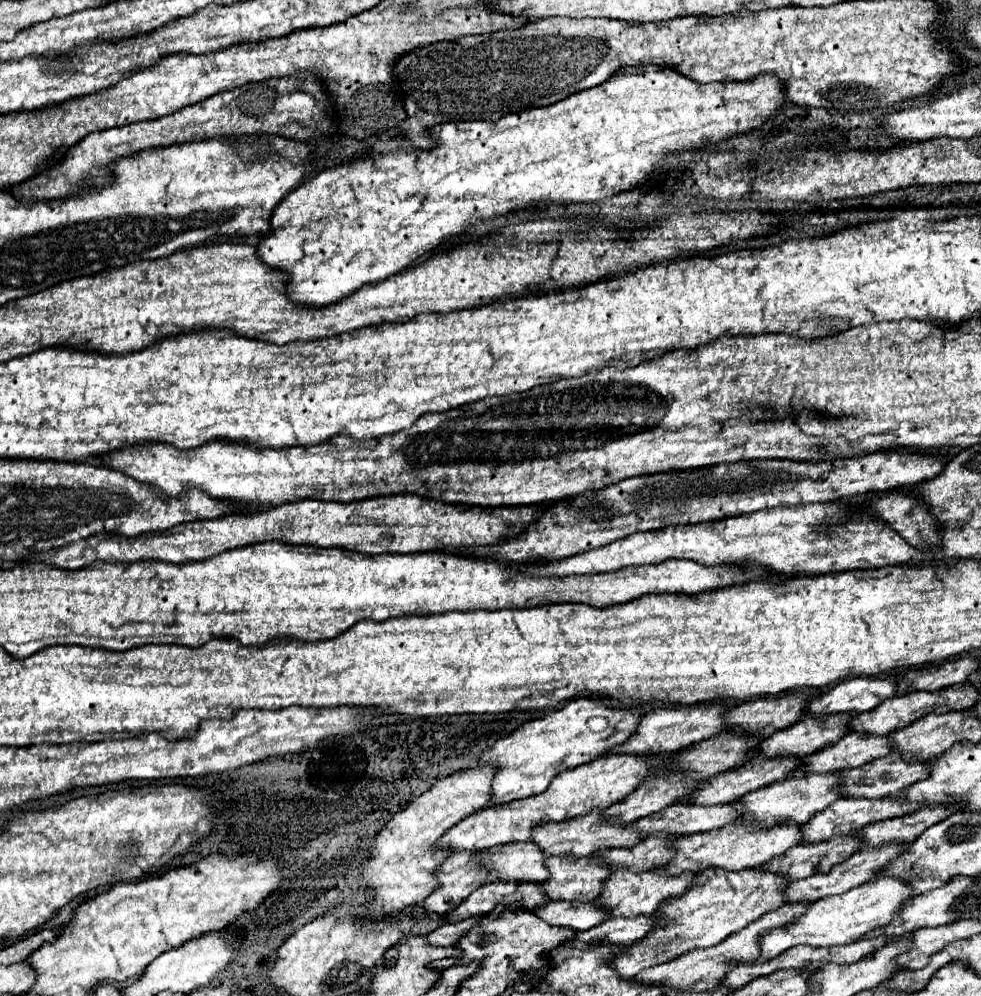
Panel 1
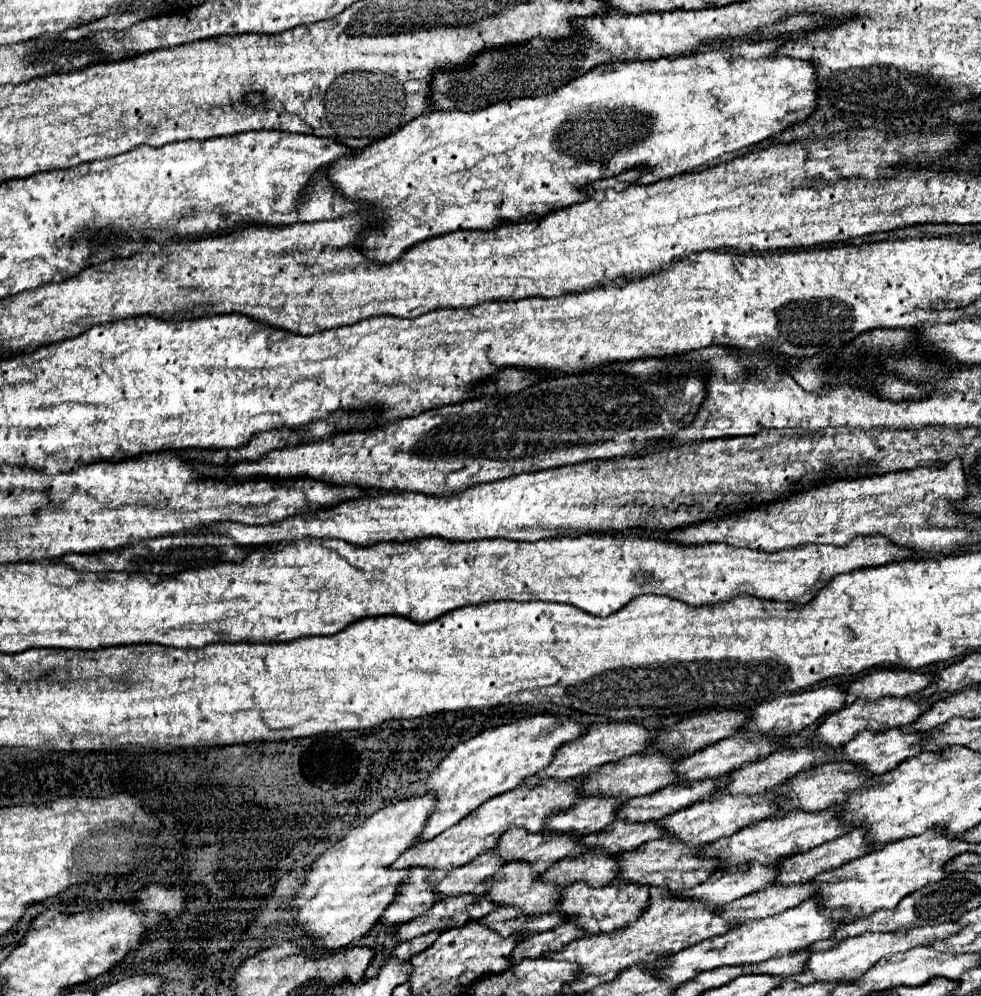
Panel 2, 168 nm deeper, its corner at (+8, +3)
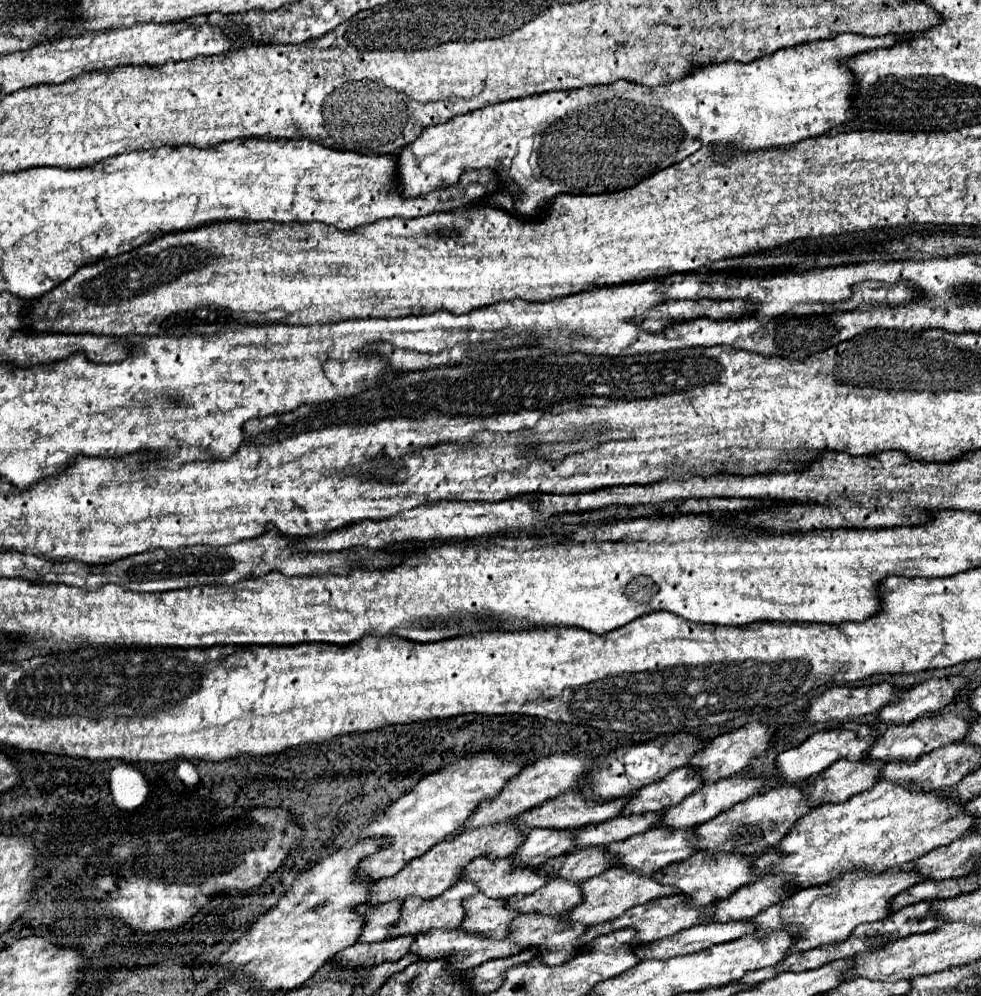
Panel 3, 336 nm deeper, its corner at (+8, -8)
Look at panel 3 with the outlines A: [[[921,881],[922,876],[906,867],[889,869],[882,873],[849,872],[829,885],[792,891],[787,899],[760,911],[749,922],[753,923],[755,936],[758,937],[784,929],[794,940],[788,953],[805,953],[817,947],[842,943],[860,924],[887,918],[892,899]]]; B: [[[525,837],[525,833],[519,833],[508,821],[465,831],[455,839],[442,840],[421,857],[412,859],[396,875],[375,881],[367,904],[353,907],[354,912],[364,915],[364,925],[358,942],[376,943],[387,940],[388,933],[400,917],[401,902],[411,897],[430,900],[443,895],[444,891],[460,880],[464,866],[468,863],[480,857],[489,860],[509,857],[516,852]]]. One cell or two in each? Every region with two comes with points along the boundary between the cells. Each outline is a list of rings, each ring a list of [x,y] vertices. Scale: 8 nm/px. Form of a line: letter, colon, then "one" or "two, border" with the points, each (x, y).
A: one
B: two, border (400, 902), (389, 900), (378, 905), (366, 904)

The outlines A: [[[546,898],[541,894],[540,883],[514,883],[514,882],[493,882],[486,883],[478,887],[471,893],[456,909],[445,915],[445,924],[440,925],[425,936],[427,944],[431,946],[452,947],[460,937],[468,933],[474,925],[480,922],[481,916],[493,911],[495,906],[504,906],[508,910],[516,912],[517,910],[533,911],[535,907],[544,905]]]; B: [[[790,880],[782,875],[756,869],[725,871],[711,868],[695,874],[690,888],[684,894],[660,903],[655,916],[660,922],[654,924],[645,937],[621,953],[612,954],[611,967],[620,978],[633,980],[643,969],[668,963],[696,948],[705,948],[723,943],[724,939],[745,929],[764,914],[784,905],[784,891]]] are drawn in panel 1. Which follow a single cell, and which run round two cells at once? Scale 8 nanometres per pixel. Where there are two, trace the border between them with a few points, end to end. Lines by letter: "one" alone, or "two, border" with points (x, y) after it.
A: two, border (480, 916), (463, 918), (445, 924)
B: one

